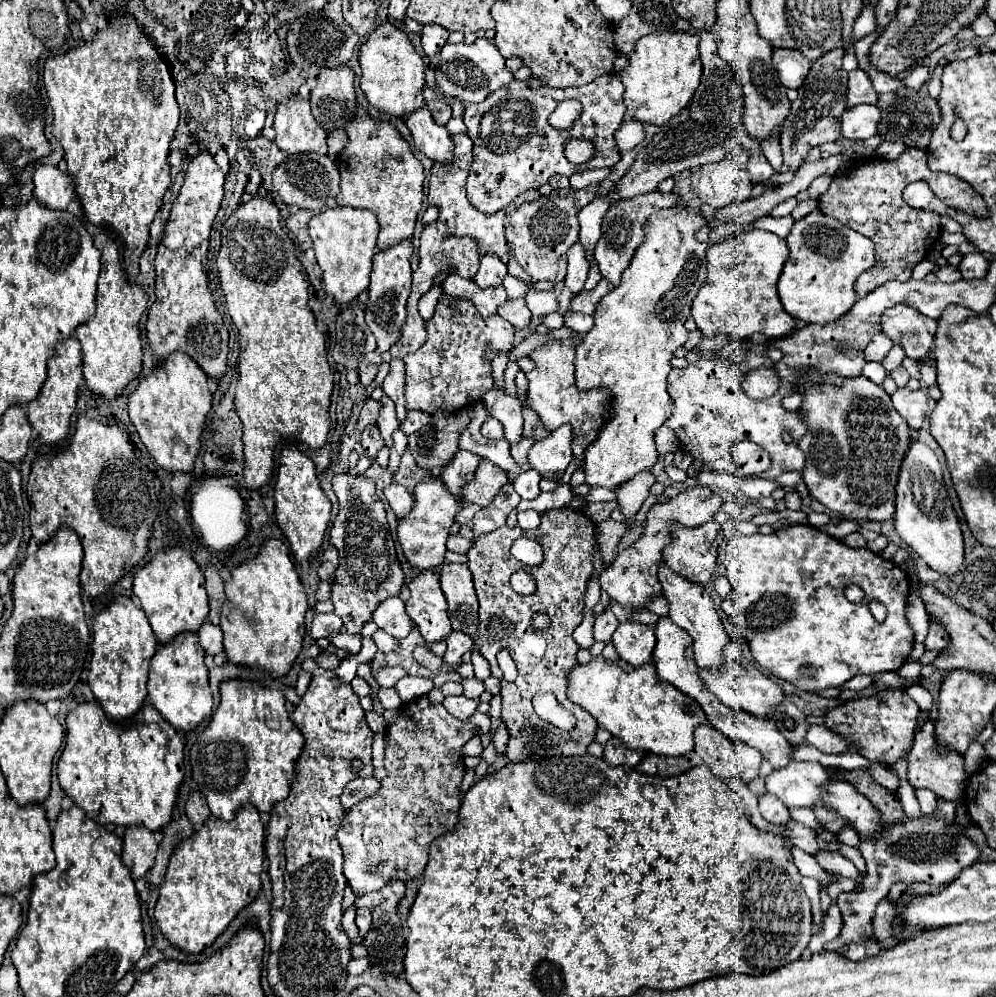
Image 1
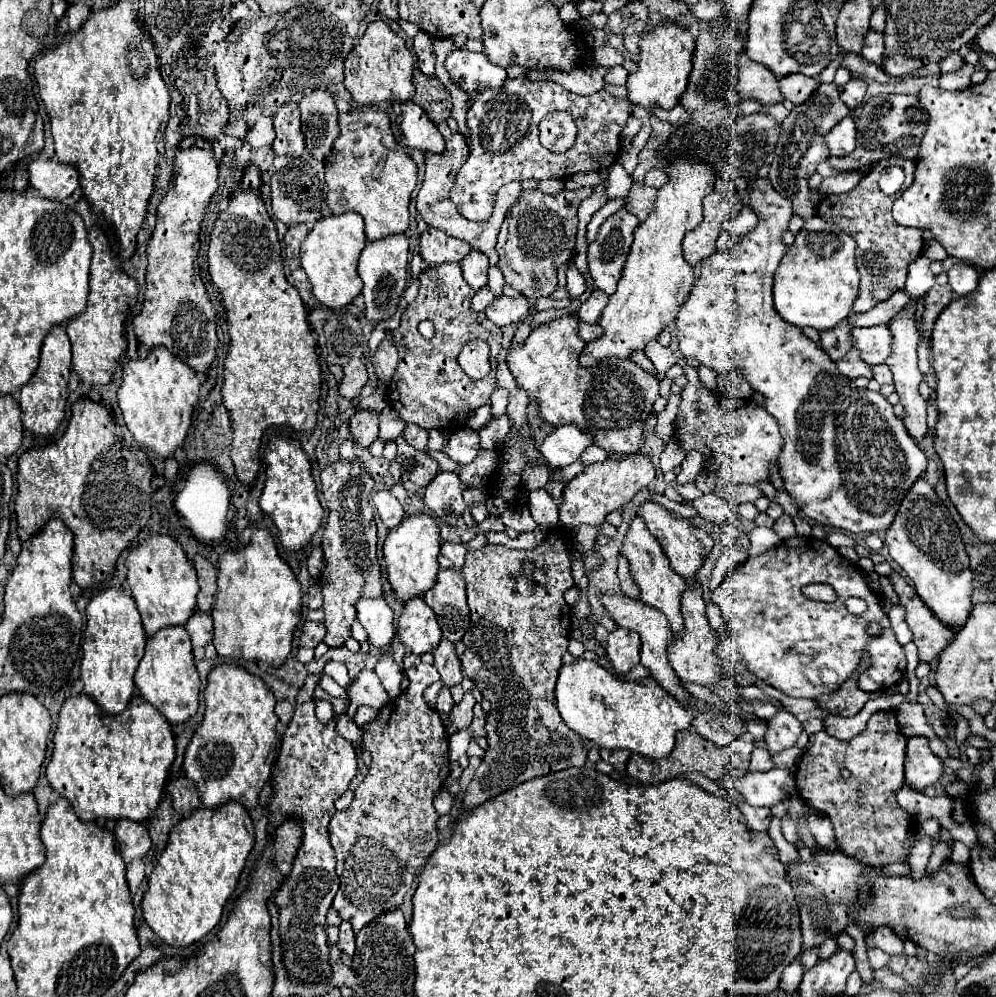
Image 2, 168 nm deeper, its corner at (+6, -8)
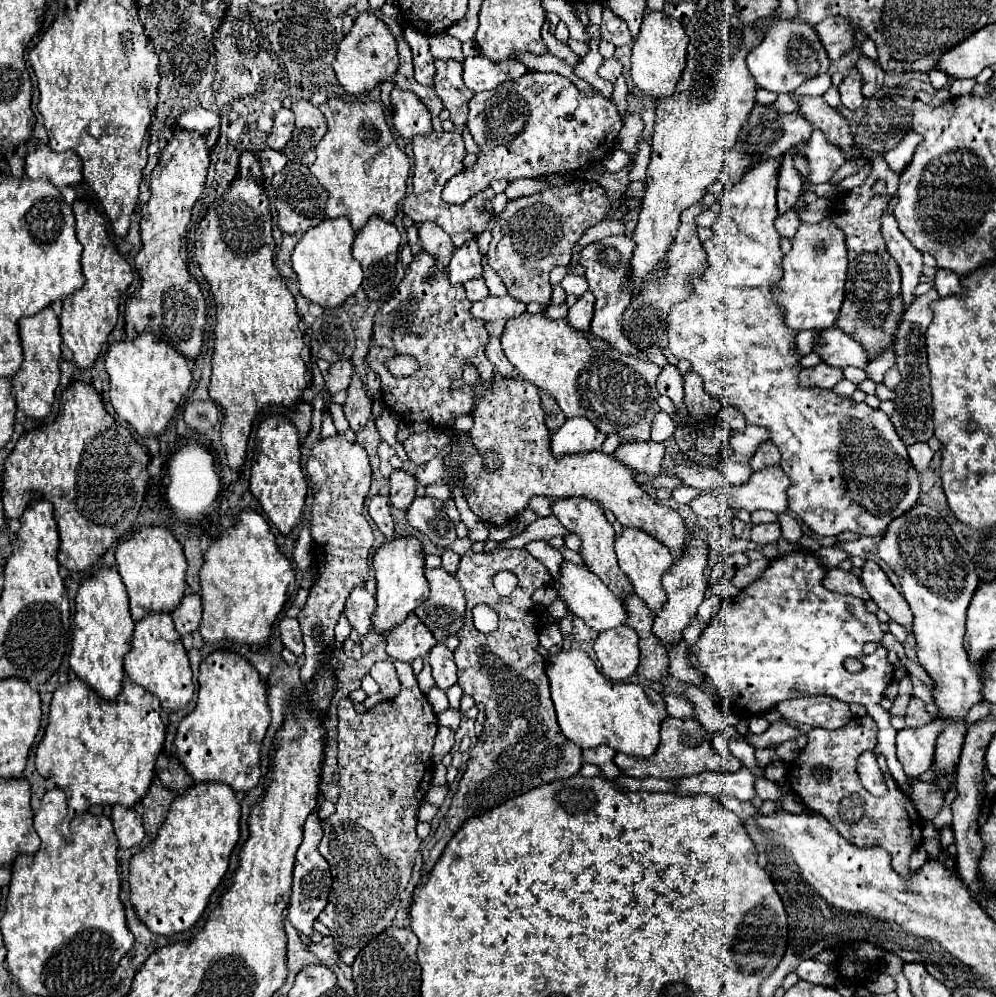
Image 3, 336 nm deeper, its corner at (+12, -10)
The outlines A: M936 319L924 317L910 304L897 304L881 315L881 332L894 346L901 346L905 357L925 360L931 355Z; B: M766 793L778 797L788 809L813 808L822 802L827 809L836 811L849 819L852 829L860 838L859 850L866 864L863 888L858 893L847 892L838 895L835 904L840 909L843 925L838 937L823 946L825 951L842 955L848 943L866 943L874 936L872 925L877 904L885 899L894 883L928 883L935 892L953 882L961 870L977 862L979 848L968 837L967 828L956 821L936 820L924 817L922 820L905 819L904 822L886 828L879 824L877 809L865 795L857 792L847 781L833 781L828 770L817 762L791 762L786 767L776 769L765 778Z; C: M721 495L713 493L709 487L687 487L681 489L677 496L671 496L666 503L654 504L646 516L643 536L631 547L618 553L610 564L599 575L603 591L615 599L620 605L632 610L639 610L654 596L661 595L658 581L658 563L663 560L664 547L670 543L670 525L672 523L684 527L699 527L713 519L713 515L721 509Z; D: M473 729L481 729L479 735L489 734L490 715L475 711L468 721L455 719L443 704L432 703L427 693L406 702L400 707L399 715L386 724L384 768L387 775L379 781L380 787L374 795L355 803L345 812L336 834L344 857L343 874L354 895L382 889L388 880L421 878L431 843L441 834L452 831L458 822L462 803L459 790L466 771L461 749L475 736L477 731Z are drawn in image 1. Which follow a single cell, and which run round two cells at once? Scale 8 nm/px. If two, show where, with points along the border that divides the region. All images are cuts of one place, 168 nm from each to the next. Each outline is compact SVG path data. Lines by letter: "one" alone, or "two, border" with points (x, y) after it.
A: one
B: one
C: one
D: one

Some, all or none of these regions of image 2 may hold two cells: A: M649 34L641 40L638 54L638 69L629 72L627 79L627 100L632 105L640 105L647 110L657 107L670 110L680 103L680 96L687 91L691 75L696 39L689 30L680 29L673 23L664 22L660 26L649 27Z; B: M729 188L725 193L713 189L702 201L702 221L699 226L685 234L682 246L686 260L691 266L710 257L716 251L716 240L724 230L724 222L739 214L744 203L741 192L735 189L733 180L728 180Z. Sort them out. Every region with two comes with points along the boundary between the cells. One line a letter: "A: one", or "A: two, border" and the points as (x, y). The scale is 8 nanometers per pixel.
A: one
B: one

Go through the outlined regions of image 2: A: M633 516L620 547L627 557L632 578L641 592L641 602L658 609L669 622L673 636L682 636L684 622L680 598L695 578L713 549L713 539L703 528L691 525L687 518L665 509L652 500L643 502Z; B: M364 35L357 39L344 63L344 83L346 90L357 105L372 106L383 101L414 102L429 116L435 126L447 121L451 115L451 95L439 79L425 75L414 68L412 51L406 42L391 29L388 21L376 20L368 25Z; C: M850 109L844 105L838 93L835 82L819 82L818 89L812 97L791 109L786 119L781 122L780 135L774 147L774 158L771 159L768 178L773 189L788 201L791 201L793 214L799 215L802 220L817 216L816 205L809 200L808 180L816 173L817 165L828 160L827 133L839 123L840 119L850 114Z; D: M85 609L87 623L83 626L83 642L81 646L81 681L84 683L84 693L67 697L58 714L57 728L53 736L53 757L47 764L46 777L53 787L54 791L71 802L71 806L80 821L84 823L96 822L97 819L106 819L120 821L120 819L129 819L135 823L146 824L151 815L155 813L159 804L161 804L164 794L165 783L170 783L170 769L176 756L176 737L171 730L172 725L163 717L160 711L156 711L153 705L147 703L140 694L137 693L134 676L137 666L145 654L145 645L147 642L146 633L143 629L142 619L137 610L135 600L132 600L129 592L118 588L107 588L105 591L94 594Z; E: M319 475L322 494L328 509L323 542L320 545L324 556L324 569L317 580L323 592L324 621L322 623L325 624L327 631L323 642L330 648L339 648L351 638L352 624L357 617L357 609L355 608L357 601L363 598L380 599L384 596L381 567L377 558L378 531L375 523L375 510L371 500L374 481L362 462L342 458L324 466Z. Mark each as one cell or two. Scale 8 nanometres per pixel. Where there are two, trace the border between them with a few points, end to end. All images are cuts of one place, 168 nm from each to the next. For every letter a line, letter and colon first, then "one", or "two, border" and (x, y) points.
A: two, border (637, 514), (662, 549), (669, 566), (689, 584)
B: two, border (414, 68), (412, 77), (414, 94), (412, 101)
C: one
D: two, border (83, 693), (109, 714), (117, 714), (122, 711), (136, 693)
E: one

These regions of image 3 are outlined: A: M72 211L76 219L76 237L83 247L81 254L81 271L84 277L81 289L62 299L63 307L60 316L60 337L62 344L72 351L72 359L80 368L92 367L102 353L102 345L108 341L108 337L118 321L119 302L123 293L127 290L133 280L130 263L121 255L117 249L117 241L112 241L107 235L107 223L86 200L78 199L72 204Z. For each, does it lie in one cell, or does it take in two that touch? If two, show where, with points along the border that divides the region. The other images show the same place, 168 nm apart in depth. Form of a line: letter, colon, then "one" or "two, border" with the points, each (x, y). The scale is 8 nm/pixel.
A: one

